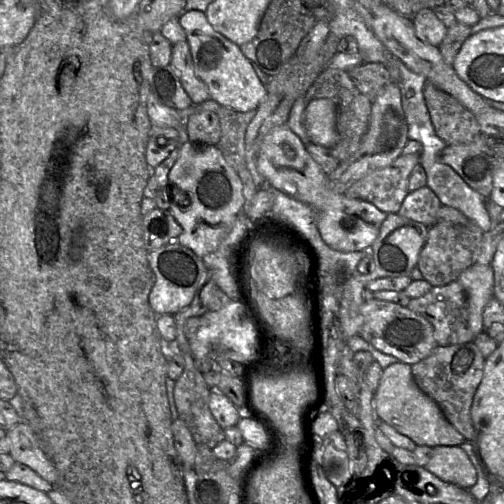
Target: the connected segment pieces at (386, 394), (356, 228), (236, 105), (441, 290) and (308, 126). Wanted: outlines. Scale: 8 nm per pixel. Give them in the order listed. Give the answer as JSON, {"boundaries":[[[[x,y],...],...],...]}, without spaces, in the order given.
{"boundaries":[[[[397,362],[385,368],[373,397],[374,411],[385,422],[417,446],[460,446],[466,440],[446,419],[438,405],[416,384],[411,365]]],[[[286,124],[273,128],[264,137],[257,154],[256,167],[268,186],[315,209],[318,231],[330,248],[340,252],[369,250],[376,240],[381,224],[388,214],[370,202],[351,199],[344,193],[331,190],[327,175]]],[[[183,11],[179,16],[179,23],[186,34],[195,75],[207,86],[210,99],[238,112],[257,109],[265,99],[267,90],[240,47],[215,31],[208,22],[205,12]]],[[[457,281],[432,287],[425,295],[410,299],[407,308],[432,325],[437,346],[463,344],[474,340],[468,323],[466,294]]],[[[330,98],[311,100],[304,113],[304,126],[313,144],[332,148],[337,141],[337,104]]]]}

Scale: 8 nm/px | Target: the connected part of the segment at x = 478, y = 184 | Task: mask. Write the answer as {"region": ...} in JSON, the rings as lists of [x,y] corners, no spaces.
{"region":[[[479,133],[469,143],[446,146],[438,154],[438,161],[453,168],[483,198],[490,199],[493,175],[501,163],[493,151],[497,140]]]}

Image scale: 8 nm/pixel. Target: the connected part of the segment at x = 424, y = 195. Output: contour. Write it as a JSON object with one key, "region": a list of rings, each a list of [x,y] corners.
{"region":[[[424,186],[407,194],[397,214],[430,228],[438,222],[437,212],[441,206],[436,194]]]}

